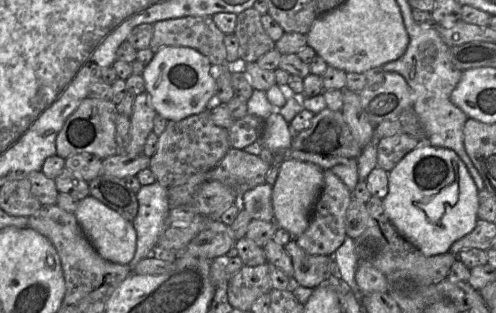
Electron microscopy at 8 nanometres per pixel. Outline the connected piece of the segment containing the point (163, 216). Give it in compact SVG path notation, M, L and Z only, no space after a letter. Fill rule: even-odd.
M158 182L141 186L136 193L138 213L132 224L137 233L136 251L129 263L131 271L139 261L151 256L153 248L168 225L170 203L168 188Z

